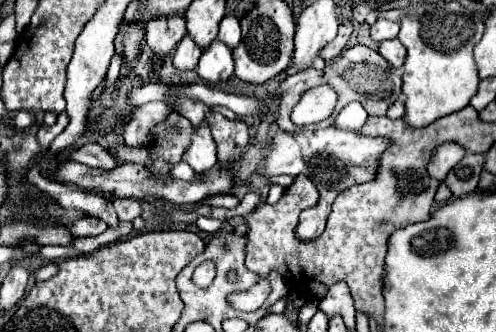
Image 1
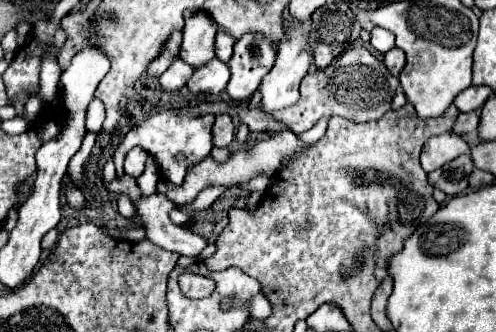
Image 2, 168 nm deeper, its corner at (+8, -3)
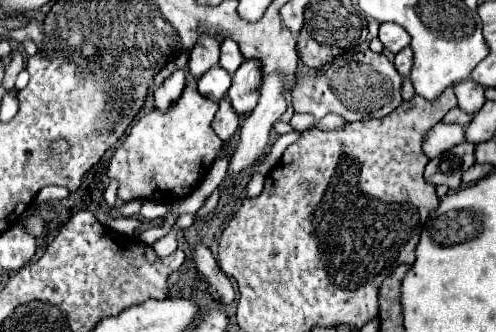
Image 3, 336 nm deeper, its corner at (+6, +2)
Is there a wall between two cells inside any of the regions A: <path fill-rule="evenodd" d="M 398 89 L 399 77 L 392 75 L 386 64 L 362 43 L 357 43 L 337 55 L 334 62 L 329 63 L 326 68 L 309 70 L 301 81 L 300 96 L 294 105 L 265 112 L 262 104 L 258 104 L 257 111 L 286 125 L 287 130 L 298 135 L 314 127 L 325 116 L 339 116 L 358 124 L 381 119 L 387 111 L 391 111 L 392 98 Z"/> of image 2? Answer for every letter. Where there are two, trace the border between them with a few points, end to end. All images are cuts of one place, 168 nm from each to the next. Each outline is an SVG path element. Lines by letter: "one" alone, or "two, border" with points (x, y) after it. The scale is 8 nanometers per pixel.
A: one

